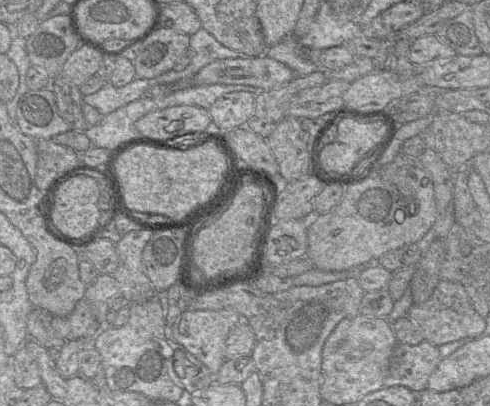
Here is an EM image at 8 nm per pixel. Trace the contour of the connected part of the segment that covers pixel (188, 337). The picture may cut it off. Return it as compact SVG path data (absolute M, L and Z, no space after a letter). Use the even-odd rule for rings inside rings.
M186 310L171 326L171 337L197 357L215 376L225 361L226 339L238 322L239 314L234 310Z

